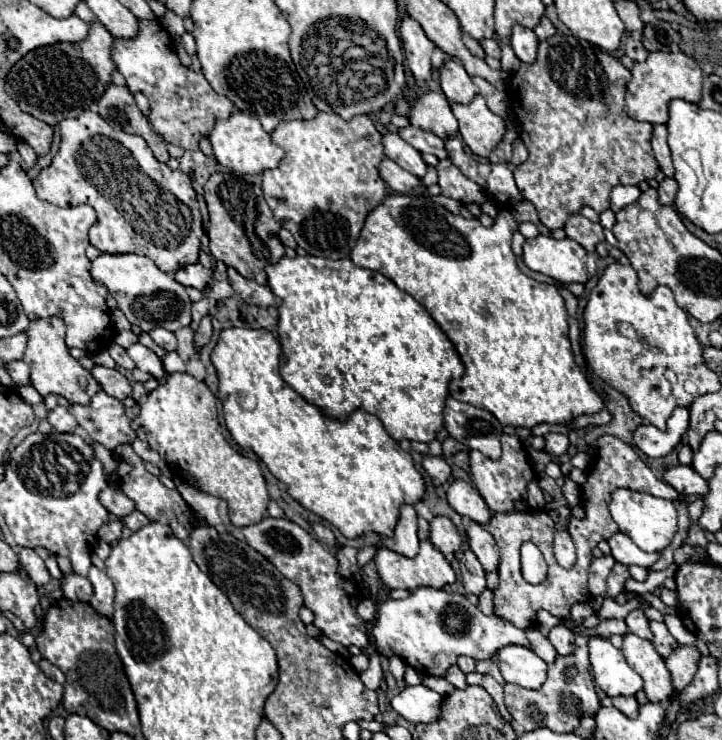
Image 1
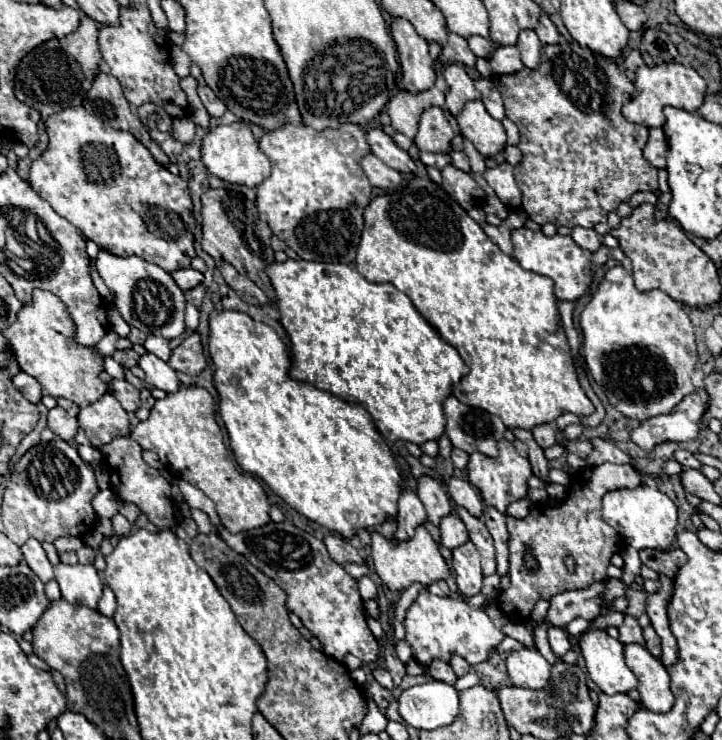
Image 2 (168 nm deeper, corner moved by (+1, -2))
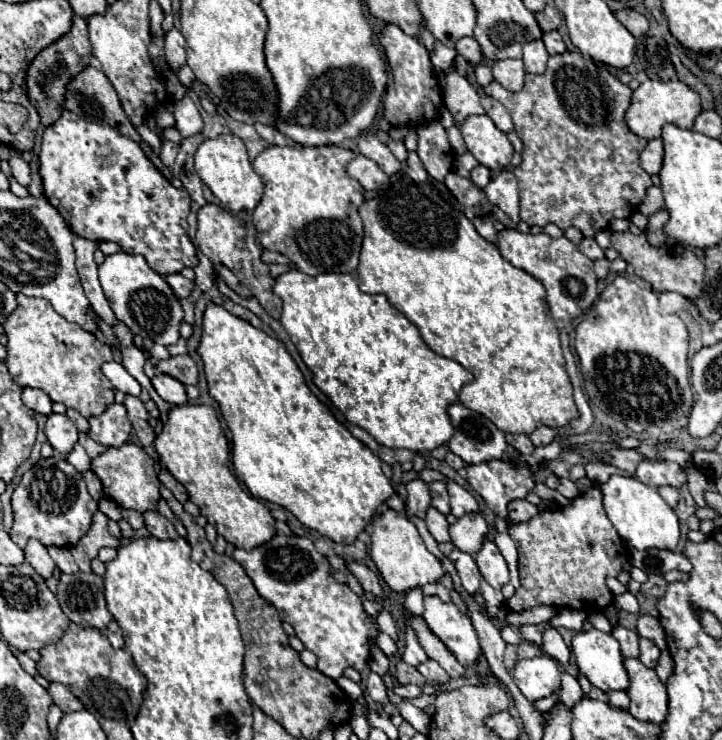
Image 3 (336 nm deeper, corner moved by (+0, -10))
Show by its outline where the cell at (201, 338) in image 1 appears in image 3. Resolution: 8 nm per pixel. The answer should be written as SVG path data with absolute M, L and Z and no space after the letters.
M189 354L171 356L169 360L147 358L145 360L144 372L149 378L159 376L159 374L167 374L167 376L179 380L185 386L197 384L197 368L195 368L195 362L191 360Z

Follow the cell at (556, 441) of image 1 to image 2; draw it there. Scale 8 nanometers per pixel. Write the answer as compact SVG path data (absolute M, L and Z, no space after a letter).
M540 424L540 426L536 426L536 428L532 430L532 434L534 434L534 440L538 442L540 448L550 448L550 446L556 444L554 426L550 426L550 424Z

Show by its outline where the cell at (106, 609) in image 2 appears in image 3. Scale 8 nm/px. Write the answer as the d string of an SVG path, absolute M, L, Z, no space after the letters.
M111 620L111 624L107 626L107 638L113 648L123 648L123 634L121 634L121 628L117 626L115 620Z

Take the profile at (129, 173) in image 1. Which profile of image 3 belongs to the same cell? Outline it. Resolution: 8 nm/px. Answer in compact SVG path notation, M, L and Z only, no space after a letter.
M63 112L61 118L43 134L43 148L39 154L39 174L43 180L45 196L71 226L77 236L103 242L113 240L127 254L145 256L147 264L161 276L181 272L185 266L197 266L197 250L187 236L189 194L173 188L143 154L143 150L117 128L109 124L85 122L73 112Z

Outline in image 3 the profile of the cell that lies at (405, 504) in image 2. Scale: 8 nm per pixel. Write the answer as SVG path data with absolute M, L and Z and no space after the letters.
M413 480L407 484L407 514L425 518L427 508L431 506L431 490L423 480Z

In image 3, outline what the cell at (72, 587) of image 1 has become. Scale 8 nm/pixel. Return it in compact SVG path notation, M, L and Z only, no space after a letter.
M63 574L57 588L57 600L65 616L77 626L105 630L113 620L105 602L103 578L97 574Z

